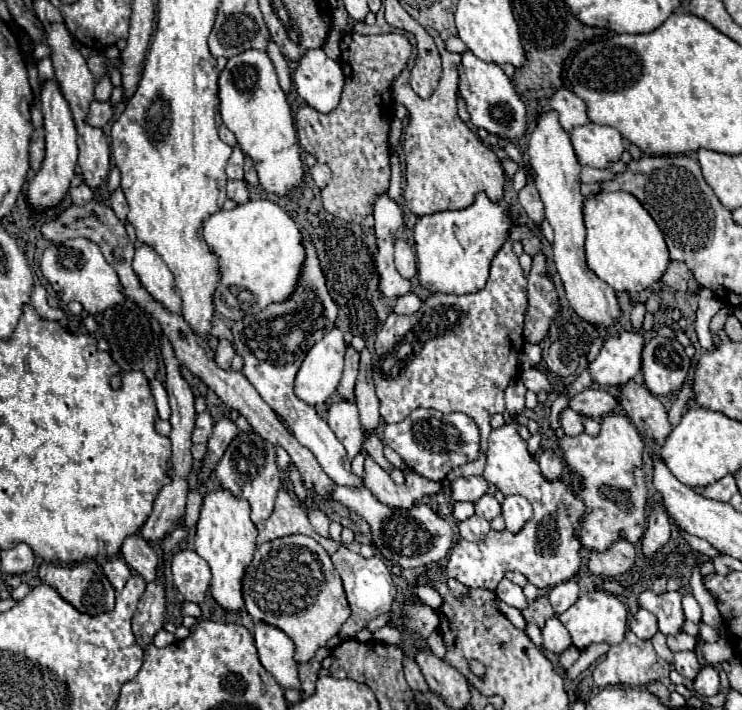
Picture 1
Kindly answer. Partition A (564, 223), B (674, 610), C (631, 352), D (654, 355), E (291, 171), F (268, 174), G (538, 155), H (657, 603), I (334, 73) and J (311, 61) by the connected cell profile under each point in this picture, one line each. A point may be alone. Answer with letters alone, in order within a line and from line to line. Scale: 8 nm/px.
A G
B H
C
D
E F
I J

